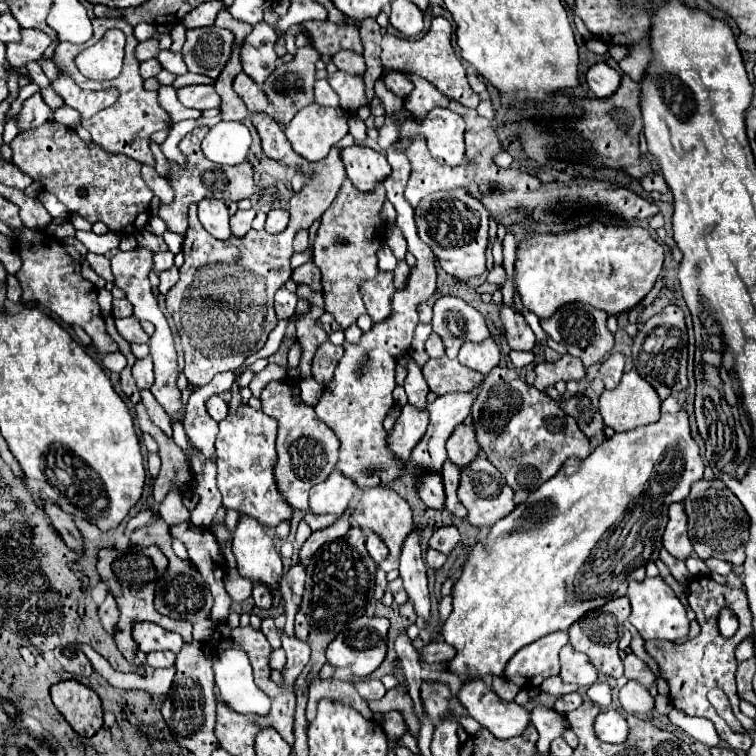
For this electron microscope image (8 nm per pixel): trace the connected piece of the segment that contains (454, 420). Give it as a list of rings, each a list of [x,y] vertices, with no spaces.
[[[470,391],[470,393],[448,393],[448,395],[442,395],[434,403],[428,405],[430,425],[428,425],[428,431],[424,433],[424,437],[420,439],[420,443],[416,445],[416,449],[412,449],[410,465],[408,465],[410,473],[416,475],[416,469],[442,469],[442,463],[448,459],[446,457],[446,441],[454,433],[456,425],[464,423],[464,419],[470,415],[472,403],[474,403],[476,397],[478,397],[476,391]]]

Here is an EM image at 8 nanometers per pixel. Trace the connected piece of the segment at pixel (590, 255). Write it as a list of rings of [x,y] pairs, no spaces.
[[[592,223],[588,227],[576,229],[564,235],[540,235],[528,233],[518,245],[516,259],[516,287],[522,303],[534,311],[540,319],[548,319],[558,307],[580,301],[586,305],[596,305],[608,315],[618,315],[636,307],[654,287],[664,265],[664,247],[650,237],[642,227],[604,227],[602,223]]]

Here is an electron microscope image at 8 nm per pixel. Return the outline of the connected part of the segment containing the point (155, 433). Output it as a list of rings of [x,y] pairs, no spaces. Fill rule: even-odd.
[[[138,401],[138,403],[134,405],[134,409],[136,409],[136,415],[138,415],[138,425],[140,425],[140,429],[142,429],[144,433],[152,435],[154,441],[158,443],[158,447],[160,447],[162,469],[160,469],[160,475],[156,477],[156,481],[154,481],[154,501],[156,501],[156,505],[158,505],[158,503],[162,503],[162,499],[166,497],[166,493],[168,493],[174,485],[178,485],[180,491],[186,493],[188,487],[192,487],[194,475],[192,475],[192,469],[190,469],[190,463],[188,463],[190,459],[182,453],[182,449],[178,449],[178,445],[176,445],[170,437],[166,437],[166,435],[162,433],[162,429],[158,429],[158,427],[150,421],[150,417],[148,417],[146,407],[142,405],[142,401]]]

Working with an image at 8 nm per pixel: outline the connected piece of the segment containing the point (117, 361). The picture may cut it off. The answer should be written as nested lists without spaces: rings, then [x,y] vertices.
[[[116,351],[116,353],[108,353],[108,355],[104,355],[102,365],[104,365],[108,371],[120,373],[120,371],[126,367],[126,357],[124,357],[120,351]]]

